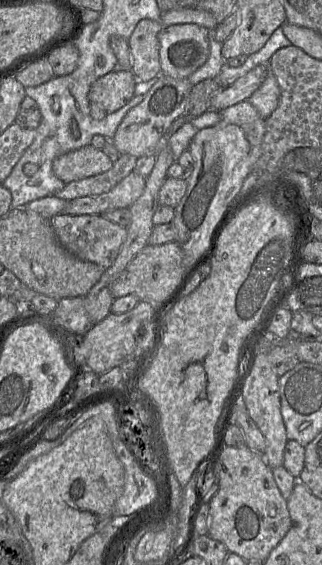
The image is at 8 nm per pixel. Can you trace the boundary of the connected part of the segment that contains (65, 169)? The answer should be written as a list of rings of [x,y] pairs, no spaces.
[[[86,145],[54,159],[52,170],[65,184],[108,171],[112,160],[102,149]]]

